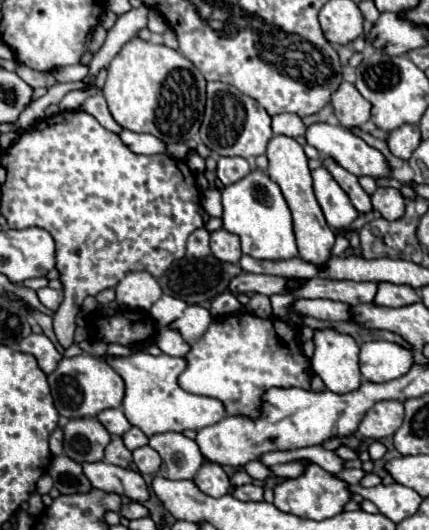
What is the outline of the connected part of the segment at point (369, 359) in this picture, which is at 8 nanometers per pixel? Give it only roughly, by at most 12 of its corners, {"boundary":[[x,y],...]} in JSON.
{"boundary":[[396,343],[360,347],[360,373],[372,383],[398,379],[412,353]]}

